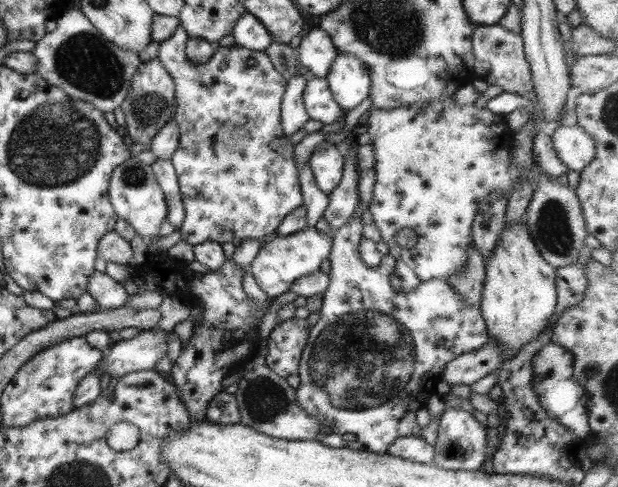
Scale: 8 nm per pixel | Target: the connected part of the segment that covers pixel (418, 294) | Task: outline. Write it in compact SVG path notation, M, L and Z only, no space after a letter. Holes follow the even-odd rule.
M353 133L346 134L339 146L345 149L351 147L356 152L359 206L353 217L332 233L331 251L327 256L331 263L329 282L321 293L319 320L310 328L301 350L298 362L300 381L294 393L300 407L320 422L320 436L316 440L321 444L329 448L345 446L349 450L383 454L395 438L420 436L420 428L415 423L415 411L425 406L427 396L435 392L435 384L445 365L460 354L481 348L490 337L480 309L460 302L445 280L430 278L411 290L401 291L391 285L394 268L391 254L383 256L375 268L369 268L361 262L358 254L358 244L362 237L361 216L371 203L375 161L371 146L357 147L355 139L350 142L351 139ZM345 433L353 434L355 440L345 443L341 439Z

